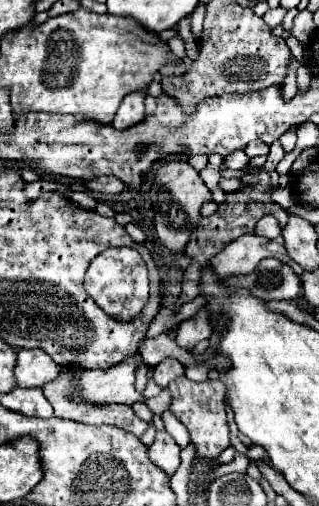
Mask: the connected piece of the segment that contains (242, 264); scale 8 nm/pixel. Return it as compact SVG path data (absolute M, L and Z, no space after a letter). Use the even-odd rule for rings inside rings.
M254 233L242 235L242 239L236 239L222 253L214 255L210 259L210 267L214 267L214 273L220 277L246 275L246 273L252 273L256 265L266 257L284 261L286 265L296 269L296 273L302 273L298 271L300 267L288 257L282 235L278 235L276 239L262 239Z

